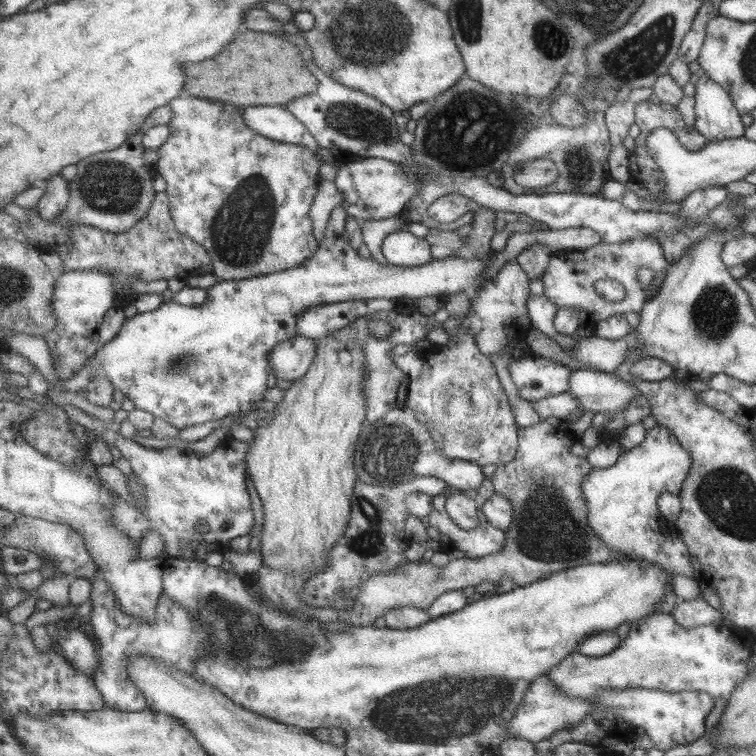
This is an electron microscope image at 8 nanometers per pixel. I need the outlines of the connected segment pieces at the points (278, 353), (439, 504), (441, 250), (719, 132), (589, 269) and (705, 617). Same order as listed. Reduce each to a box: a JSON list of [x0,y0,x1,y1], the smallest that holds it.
[[272,336,318,381],[427,493,506,558],[424,208,496,260],[694,72,745,143],[541,235,671,330],[671,596,724,630]]

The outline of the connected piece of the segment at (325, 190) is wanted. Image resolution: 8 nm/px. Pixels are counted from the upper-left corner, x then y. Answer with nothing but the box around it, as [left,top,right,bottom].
[312,180,345,244]

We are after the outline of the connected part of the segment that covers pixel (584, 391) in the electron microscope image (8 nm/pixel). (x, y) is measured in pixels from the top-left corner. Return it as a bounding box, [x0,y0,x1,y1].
[568,369,640,414]

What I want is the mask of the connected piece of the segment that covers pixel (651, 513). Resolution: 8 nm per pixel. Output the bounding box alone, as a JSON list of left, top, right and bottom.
[582,424,695,579]

